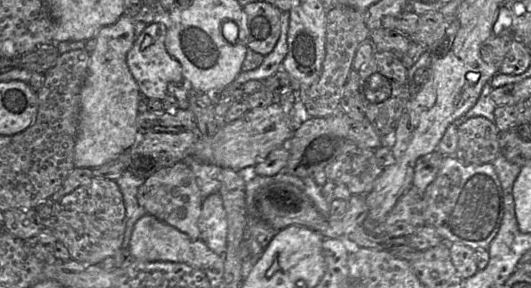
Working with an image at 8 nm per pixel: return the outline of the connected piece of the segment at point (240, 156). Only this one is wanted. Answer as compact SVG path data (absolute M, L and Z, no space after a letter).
M273 102L263 108L248 110L240 118L230 123L221 123L217 132L211 137L198 137L193 148L192 156L207 164L238 171L244 168L254 167L257 163L264 160L272 150L283 146L286 140L288 144L293 132L294 130L289 114L284 111L279 103Z

